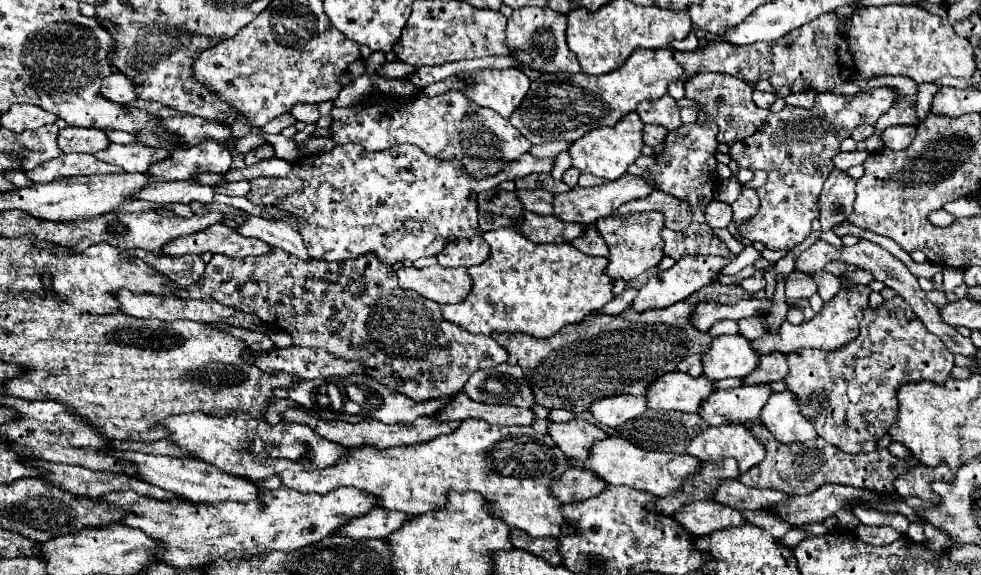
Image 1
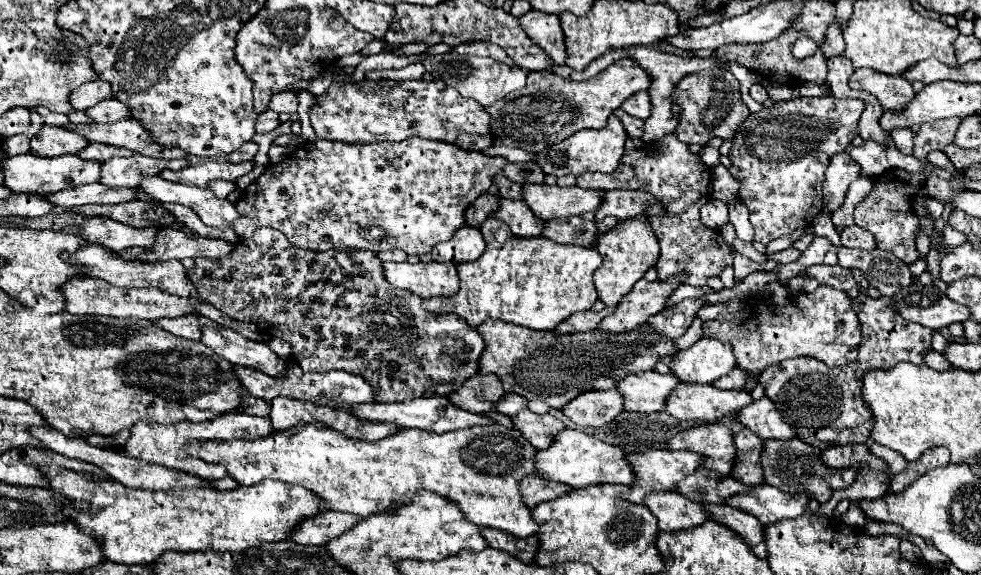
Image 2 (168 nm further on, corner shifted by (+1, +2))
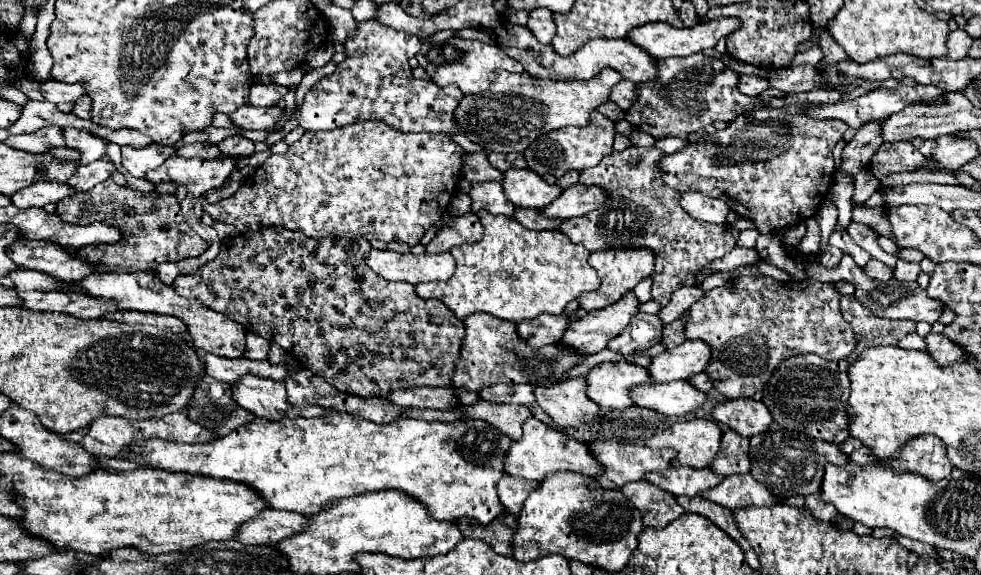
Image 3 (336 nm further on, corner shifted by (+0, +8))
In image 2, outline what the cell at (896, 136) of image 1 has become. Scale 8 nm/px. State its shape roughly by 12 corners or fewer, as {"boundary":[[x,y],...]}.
{"boundary":[[892,130],[892,142],[902,154],[912,154],[912,132]]}

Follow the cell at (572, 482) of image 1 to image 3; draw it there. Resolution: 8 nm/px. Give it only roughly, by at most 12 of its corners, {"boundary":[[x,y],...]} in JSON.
{"boundary":[[505,474],[497,494],[517,516],[539,482]]}

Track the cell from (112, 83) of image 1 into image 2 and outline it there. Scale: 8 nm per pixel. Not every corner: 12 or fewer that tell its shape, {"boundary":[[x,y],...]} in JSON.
{"boundary":[[104,80],[82,84],[70,94],[76,110],[112,98]]}

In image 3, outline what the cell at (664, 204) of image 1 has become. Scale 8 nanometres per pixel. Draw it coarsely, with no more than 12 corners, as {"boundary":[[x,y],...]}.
{"boundary":[[573,184],[545,216],[579,218],[609,200],[605,188]]}

